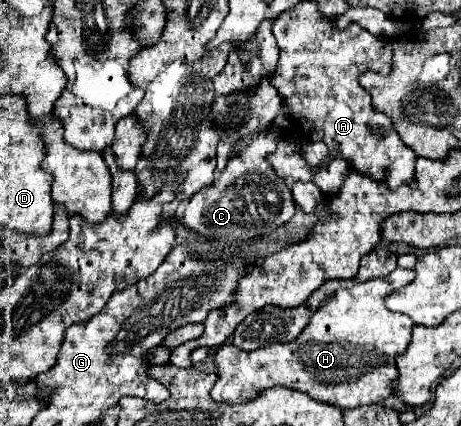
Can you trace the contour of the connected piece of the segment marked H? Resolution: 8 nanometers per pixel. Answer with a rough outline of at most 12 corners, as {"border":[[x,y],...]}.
{"border":[[414,268],[332,296],[290,344],[216,352],[218,402],[272,386],[338,408],[394,396]]}

